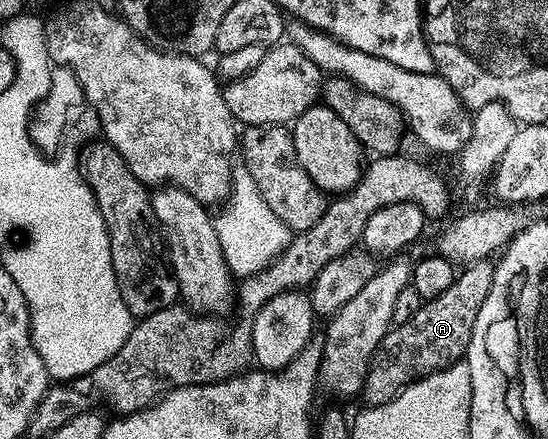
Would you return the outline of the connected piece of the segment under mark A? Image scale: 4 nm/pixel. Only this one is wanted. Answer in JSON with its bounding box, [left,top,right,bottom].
[362,260,494,406]

